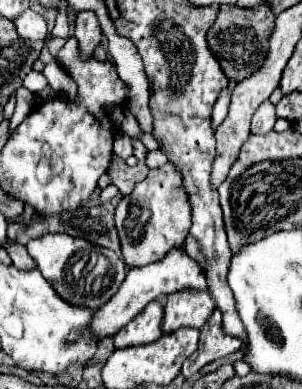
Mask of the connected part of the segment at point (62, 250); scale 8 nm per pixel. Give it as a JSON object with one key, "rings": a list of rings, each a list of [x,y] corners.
{"rings":[[[46,234],[42,238],[30,240],[26,248],[28,248],[28,254],[34,258],[34,262],[38,264],[38,270],[42,272],[42,276],[54,284],[56,292],[60,292],[64,300],[72,304],[96,306],[96,308],[106,302],[106,300],[94,300],[94,298],[80,296],[72,290],[70,284],[64,282],[68,260],[80,250],[78,238],[68,236],[68,234]]]}

